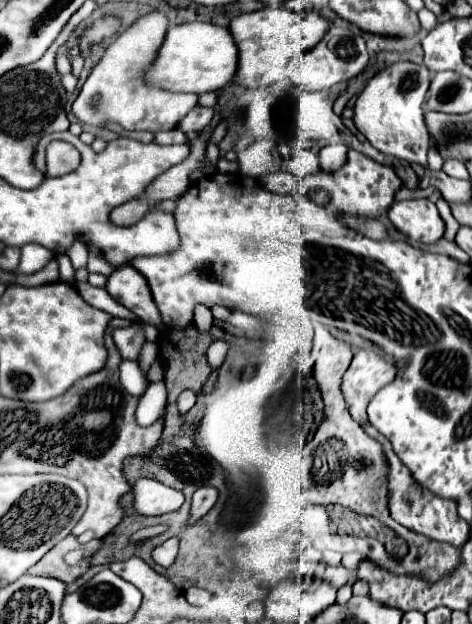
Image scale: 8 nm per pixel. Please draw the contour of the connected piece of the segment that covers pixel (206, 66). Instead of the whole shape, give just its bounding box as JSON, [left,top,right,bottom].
[146,22,238,92]

